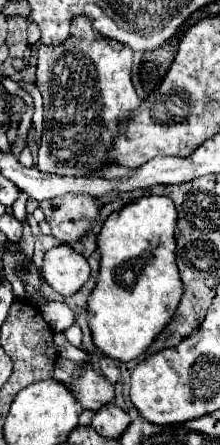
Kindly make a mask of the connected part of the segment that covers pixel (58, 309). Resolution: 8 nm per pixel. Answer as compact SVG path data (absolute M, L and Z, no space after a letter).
M46 303L40 307L40 313L54 331L66 331L74 323L74 315L64 303Z

